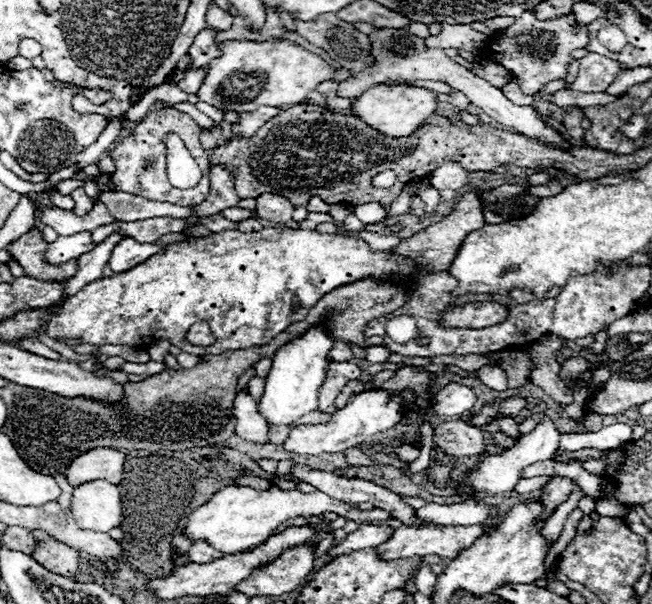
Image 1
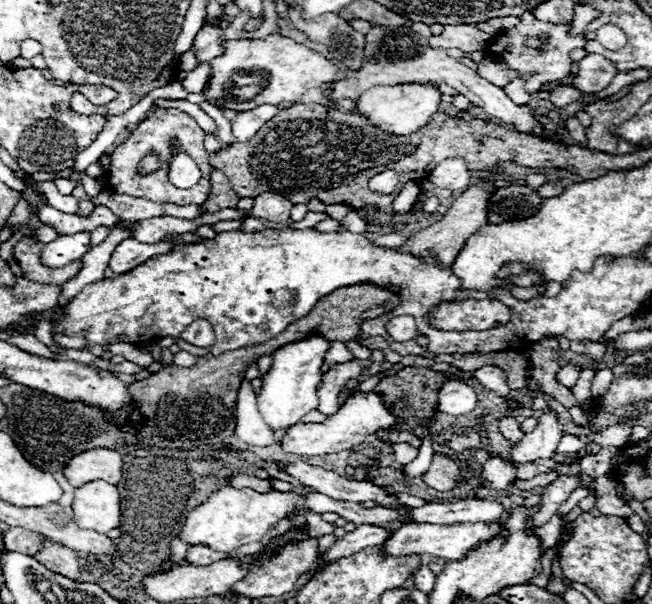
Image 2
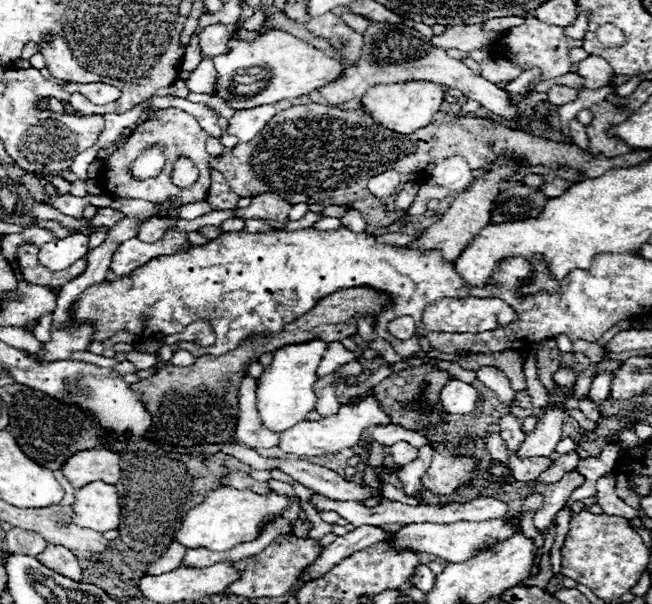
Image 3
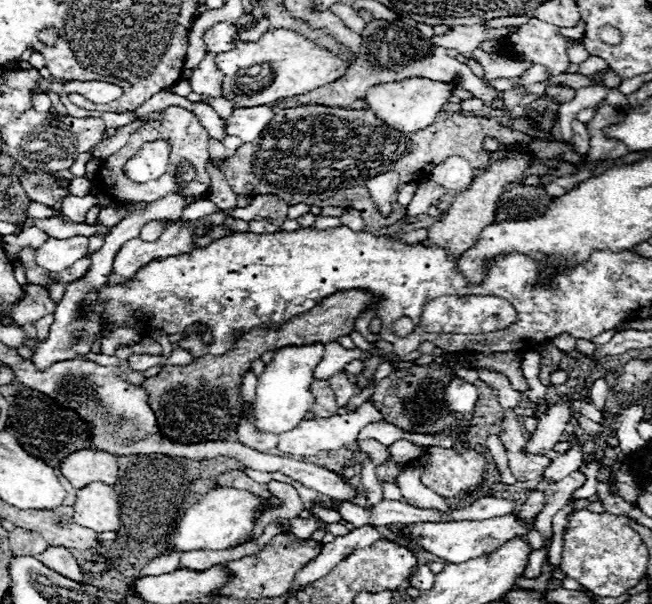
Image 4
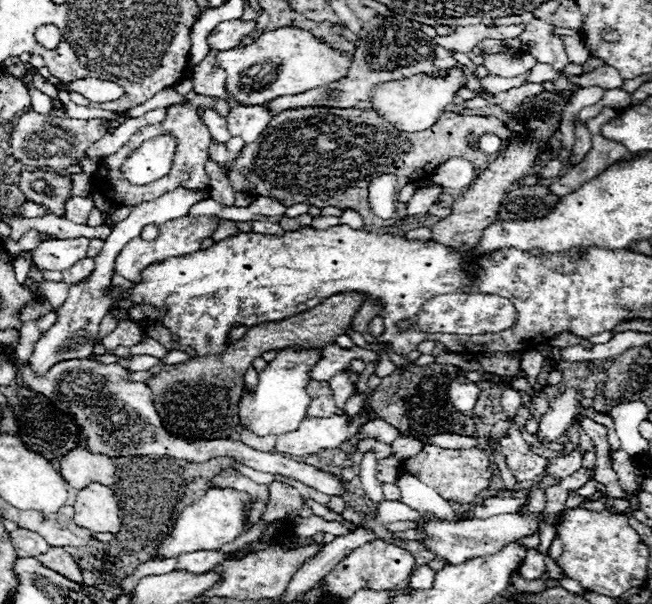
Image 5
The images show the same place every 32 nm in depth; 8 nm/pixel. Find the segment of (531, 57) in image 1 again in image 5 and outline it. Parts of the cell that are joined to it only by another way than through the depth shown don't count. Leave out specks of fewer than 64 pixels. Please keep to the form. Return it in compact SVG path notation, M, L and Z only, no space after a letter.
M538 18L526 24L524 32L518 36L520 42L528 42L528 48L522 52L532 54L536 62L540 64L550 64L554 70L562 72L566 64L570 62L564 50L564 42L560 36L554 36L554 26L546 24Z

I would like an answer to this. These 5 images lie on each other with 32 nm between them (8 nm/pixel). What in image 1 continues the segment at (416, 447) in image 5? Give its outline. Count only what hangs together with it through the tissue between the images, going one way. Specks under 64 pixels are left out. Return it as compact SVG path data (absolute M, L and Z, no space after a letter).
M400 444L400 446L396 448L396 456L398 456L400 460L404 460L404 462L414 462L414 460L420 456L420 450L414 448L414 446L410 446L410 444Z

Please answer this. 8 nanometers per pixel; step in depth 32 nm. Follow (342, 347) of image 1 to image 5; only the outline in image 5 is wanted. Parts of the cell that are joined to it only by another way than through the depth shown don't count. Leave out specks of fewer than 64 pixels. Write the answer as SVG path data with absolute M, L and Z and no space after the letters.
M330 344L330 346L324 346L324 356L322 360L318 362L316 368L312 368L312 378L314 380L330 380L336 372L340 370L346 370L346 366L352 362L352 360L364 360L364 362L370 362L370 360L376 360L378 354L372 352L372 350L364 350L364 348L342 348L338 344Z

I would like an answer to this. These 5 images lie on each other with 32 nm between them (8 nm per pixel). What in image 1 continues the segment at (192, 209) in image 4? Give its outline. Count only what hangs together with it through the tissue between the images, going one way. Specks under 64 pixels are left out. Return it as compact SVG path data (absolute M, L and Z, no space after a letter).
M104 192L100 200L110 208L112 218L120 222L134 222L146 220L156 216L170 216L170 218L188 218L192 216L192 208L176 206L170 202L152 202L142 196L126 194L126 192Z

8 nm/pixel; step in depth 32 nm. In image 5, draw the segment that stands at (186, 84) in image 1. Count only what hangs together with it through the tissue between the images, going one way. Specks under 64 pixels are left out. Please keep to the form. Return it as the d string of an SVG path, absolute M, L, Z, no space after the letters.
M208 52L206 58L192 68L190 80L192 80L192 90L196 94L204 94L204 96L214 96L214 98L224 98L228 100L224 82L226 82L226 72L220 70L220 66L216 64L216 54L218 52Z

